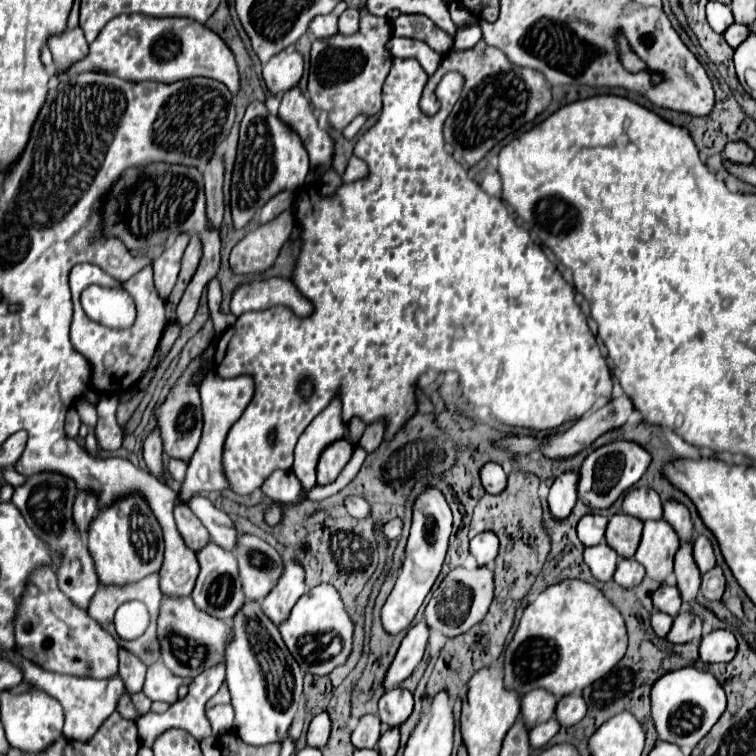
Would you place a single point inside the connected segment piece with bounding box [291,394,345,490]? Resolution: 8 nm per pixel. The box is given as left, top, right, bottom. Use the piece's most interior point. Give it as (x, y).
(328, 426)

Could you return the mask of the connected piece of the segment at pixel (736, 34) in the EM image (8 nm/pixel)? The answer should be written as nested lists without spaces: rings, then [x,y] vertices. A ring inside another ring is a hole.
[[[733,22],[733,24],[723,32],[723,38],[727,40],[727,44],[729,44],[731,48],[737,48],[737,46],[743,42],[743,38],[747,36],[747,32],[749,32],[747,26]]]

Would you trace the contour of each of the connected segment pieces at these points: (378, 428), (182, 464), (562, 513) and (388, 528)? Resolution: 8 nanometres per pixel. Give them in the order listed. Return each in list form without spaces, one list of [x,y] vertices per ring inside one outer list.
[[[375,420],[375,422],[367,424],[367,428],[365,428],[365,432],[363,432],[359,444],[361,444],[367,452],[375,450],[377,444],[381,442],[381,438],[383,438],[385,428],[387,428],[387,422],[385,422],[385,420]]]
[[[171,460],[169,466],[167,466],[169,474],[175,478],[175,480],[183,480],[185,478],[185,472],[187,472],[187,462],[185,460]]]
[[[565,472],[559,478],[555,478],[549,496],[547,496],[547,504],[549,504],[549,512],[555,520],[565,520],[571,514],[571,508],[577,502],[575,496],[575,476],[573,472]]]
[[[393,518],[393,520],[389,520],[381,530],[383,530],[383,534],[385,534],[387,540],[395,540],[395,538],[399,538],[399,534],[401,534],[401,518]]]

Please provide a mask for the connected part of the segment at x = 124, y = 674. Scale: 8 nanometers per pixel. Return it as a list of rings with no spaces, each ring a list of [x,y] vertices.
[[[119,648],[119,676],[123,678],[127,692],[139,692],[143,688],[143,676],[145,676],[145,664],[131,654],[125,648]]]

